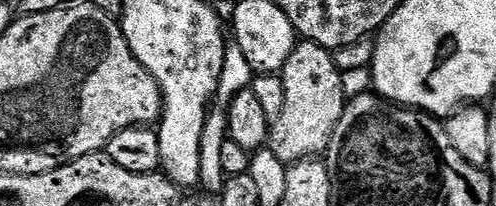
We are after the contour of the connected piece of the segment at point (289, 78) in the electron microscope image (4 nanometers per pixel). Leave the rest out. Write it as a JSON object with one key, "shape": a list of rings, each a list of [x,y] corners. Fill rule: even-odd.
{"shape":[[[300,40],[289,59],[285,59],[281,76],[285,87],[285,103],[281,107],[281,115],[271,122],[269,148],[288,167],[299,161],[322,158],[327,152],[323,137],[333,135],[349,100],[348,94],[343,94],[345,77],[335,66],[332,50],[312,41]]]}

